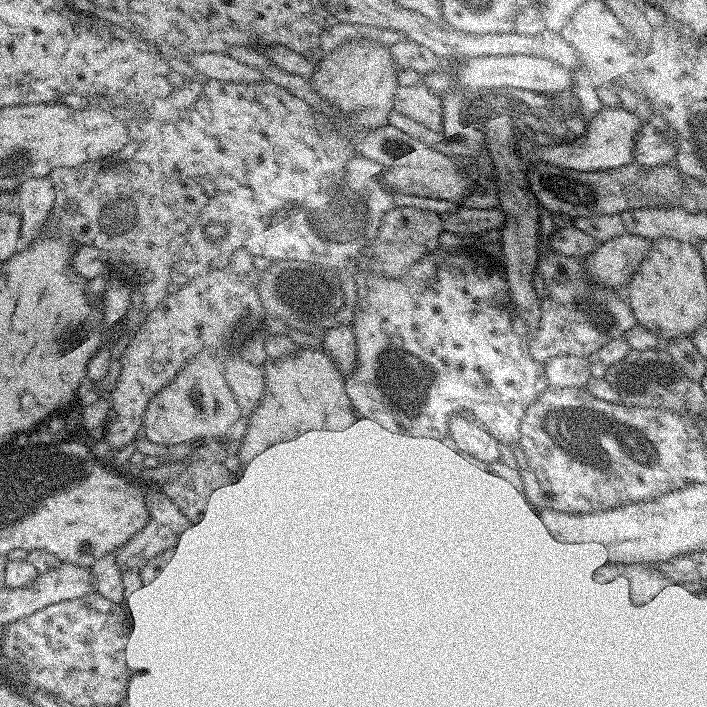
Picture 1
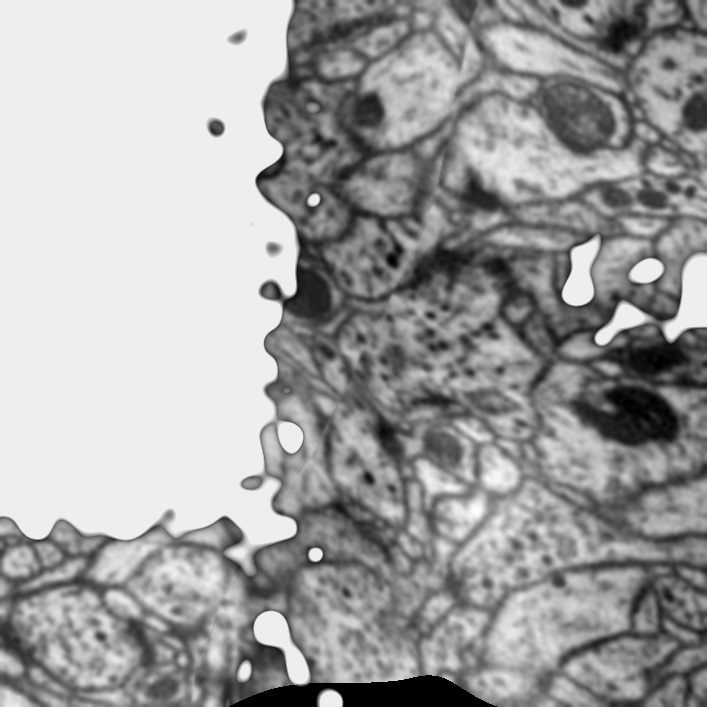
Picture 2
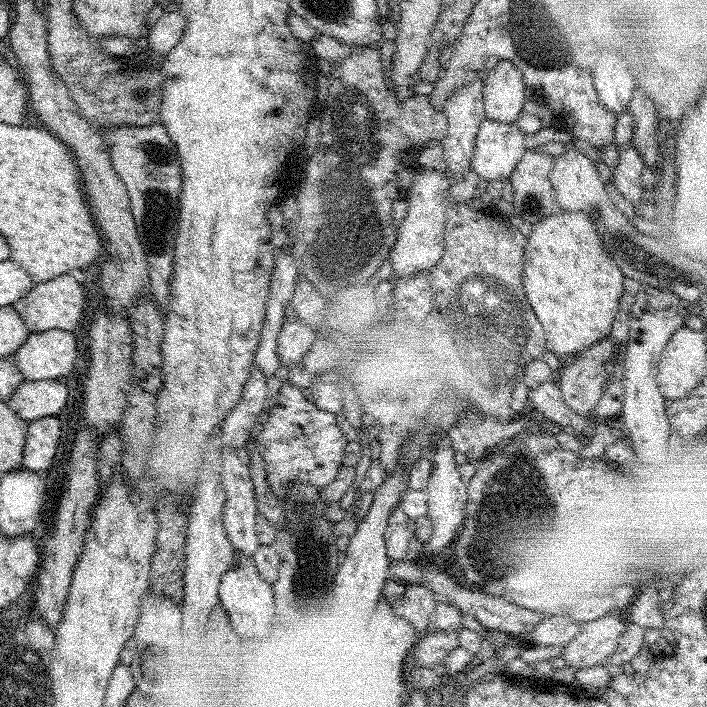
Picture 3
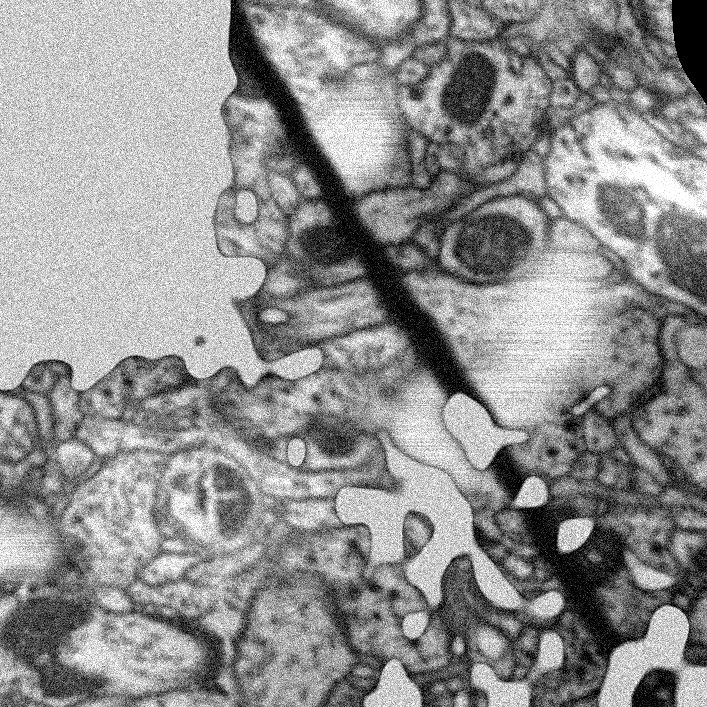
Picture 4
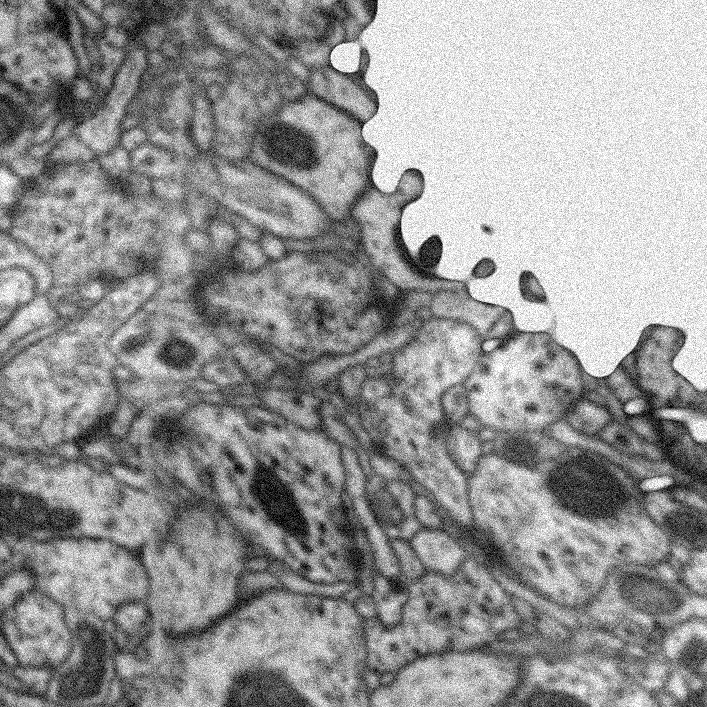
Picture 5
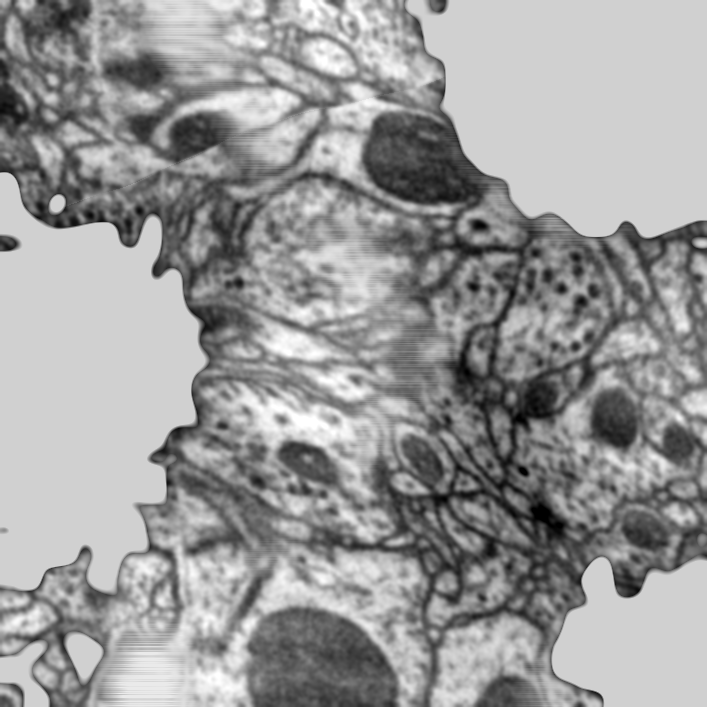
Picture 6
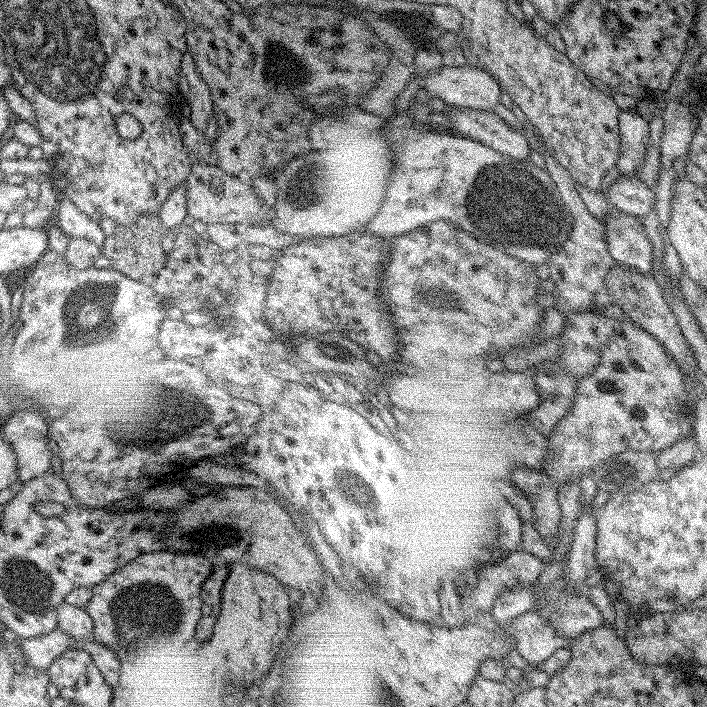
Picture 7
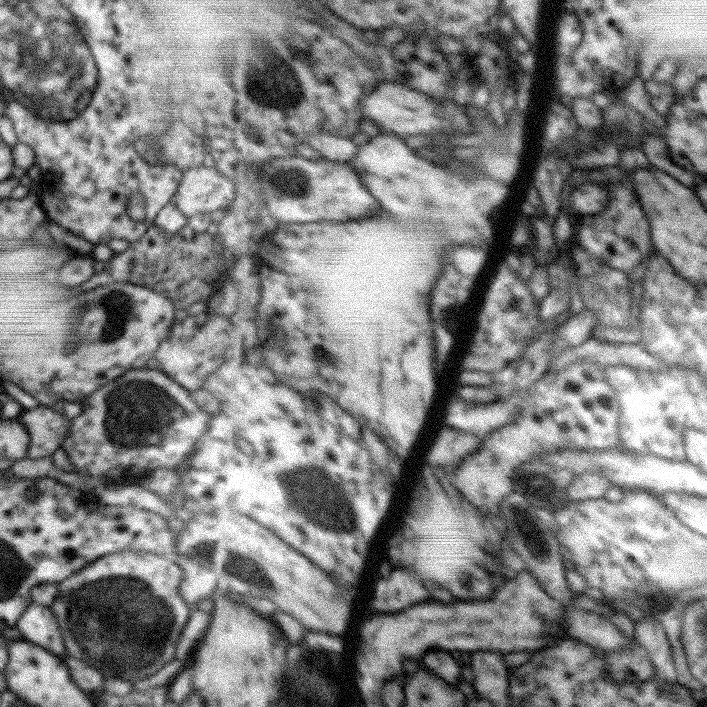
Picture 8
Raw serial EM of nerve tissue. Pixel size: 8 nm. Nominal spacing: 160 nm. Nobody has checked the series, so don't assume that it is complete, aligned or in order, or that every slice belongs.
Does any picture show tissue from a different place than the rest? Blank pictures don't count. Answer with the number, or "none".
3

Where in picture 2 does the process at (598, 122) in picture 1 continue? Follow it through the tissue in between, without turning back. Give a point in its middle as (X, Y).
(506, 153)

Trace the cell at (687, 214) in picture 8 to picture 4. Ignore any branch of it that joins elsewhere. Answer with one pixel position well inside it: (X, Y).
(621, 356)

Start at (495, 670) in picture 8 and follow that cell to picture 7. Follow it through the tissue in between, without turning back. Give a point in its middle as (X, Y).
(535, 640)

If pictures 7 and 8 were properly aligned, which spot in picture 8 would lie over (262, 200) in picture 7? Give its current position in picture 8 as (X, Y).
(260, 185)

